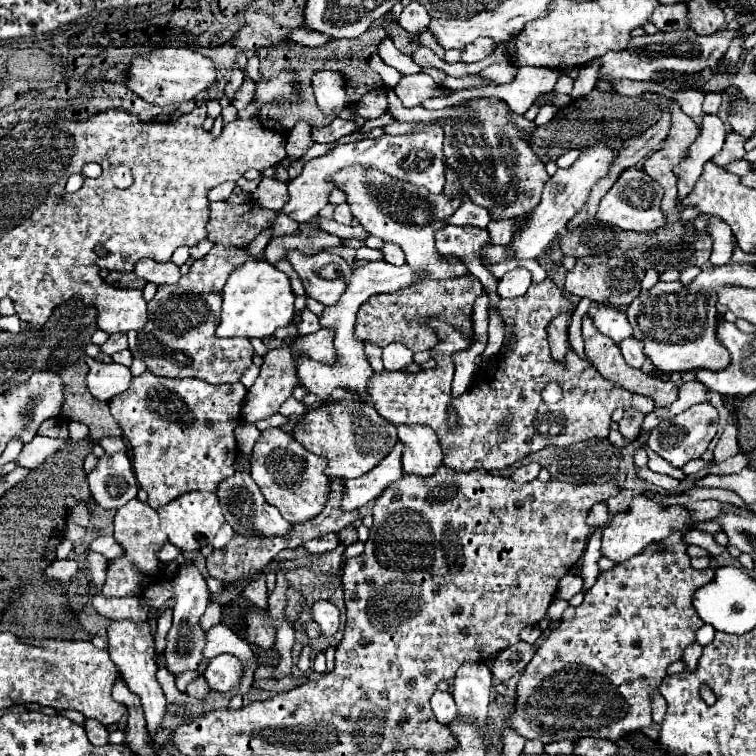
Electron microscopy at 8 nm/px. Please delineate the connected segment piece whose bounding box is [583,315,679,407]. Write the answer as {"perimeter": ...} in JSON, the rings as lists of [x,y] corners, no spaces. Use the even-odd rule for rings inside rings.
{"perimeter":[[[589,315],[583,317],[583,339],[585,339],[585,353],[587,353],[589,361],[591,361],[591,363],[597,367],[597,371],[599,371],[605,379],[609,379],[611,383],[615,383],[615,385],[619,385],[619,387],[623,387],[623,389],[627,389],[627,391],[631,391],[631,393],[639,393],[639,395],[651,397],[651,399],[655,401],[655,407],[667,407],[667,405],[671,405],[671,403],[677,399],[679,387],[677,387],[675,383],[665,383],[665,381],[661,381],[661,379],[657,379],[657,377],[653,377],[653,375],[643,373],[641,369],[629,367],[629,365],[623,361],[621,349],[619,349],[609,337],[605,337],[605,335],[595,327],[595,323],[593,323],[593,319],[591,319]]]}

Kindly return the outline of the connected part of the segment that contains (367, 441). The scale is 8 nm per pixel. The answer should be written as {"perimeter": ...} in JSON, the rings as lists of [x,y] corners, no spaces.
{"perimeter":[[[345,393],[337,403],[323,403],[323,407],[309,411],[303,419],[295,425],[293,437],[311,453],[323,455],[329,459],[325,473],[329,477],[353,479],[369,473],[373,467],[381,463],[395,447],[397,429],[387,419],[383,419],[373,405],[359,397],[351,397]]]}

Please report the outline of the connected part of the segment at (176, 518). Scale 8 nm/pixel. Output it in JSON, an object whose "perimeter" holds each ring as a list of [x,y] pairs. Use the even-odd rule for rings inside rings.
{"perimeter":[[[185,493],[183,497],[171,501],[171,505],[165,505],[157,511],[161,517],[163,531],[169,535],[169,541],[183,551],[199,551],[211,545],[217,531],[225,523],[225,517],[221,513],[221,501],[215,493]]]}

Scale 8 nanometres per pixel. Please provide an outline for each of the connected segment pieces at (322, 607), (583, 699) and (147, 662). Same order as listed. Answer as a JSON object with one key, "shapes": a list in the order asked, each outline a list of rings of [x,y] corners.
{"shapes":[[[[315,601],[309,609],[313,621],[319,625],[321,635],[331,637],[339,627],[339,609],[331,601]]],[[[675,533],[663,541],[665,549],[649,545],[643,553],[615,565],[597,577],[595,585],[585,591],[585,601],[569,621],[561,621],[549,637],[539,645],[533,659],[521,673],[517,683],[517,697],[507,723],[525,739],[539,739],[553,743],[561,739],[603,737],[619,741],[621,737],[653,725],[651,695],[667,677],[667,667],[683,657],[685,647],[695,641],[695,633],[703,627],[693,607],[693,595],[701,585],[707,585],[715,571],[711,567],[697,571],[689,563],[681,535]]],[[[109,621],[107,623],[107,631],[109,631],[109,655],[113,659],[113,663],[119,667],[121,677],[125,679],[127,687],[137,693],[141,697],[143,709],[145,709],[145,721],[147,721],[147,735],[149,735],[149,743],[153,743],[157,729],[161,727],[161,721],[165,717],[165,693],[155,677],[159,665],[155,663],[155,645],[153,645],[153,635],[149,625],[135,625],[131,621]]]]}

